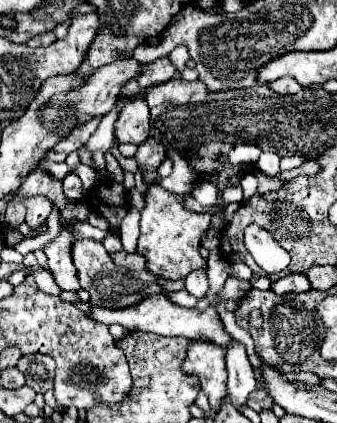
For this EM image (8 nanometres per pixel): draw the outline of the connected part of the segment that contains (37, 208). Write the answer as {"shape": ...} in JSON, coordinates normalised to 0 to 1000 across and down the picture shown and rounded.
{"shape":[[[98,463],[92,473],[80,473],[74,487],[80,487],[80,515],[74,515],[74,525],[80,525],[80,534],[92,539],[98,558],[110,558],[116,534],[134,530],[139,511],[145,511],[151,496],[157,496],[157,482],[151,482],[134,463]]]}

